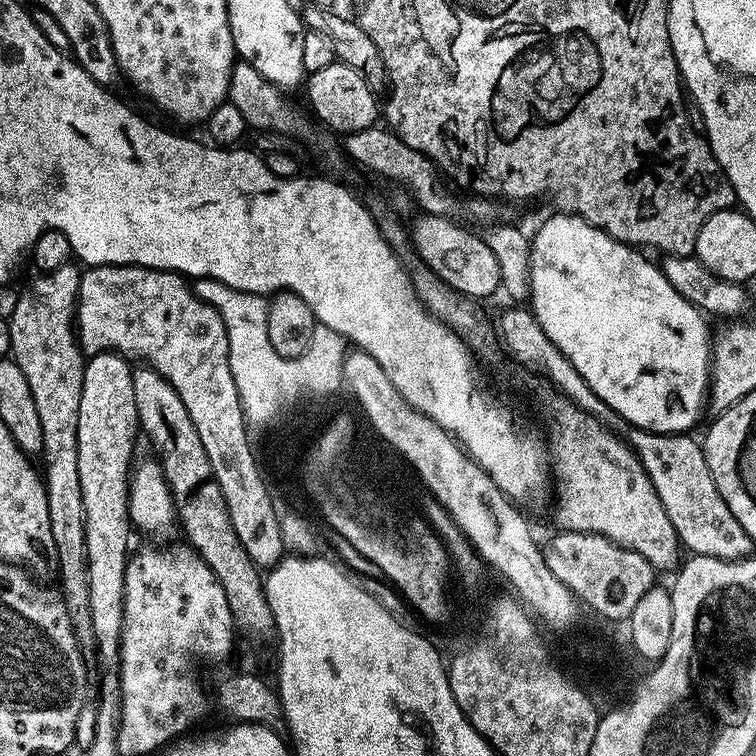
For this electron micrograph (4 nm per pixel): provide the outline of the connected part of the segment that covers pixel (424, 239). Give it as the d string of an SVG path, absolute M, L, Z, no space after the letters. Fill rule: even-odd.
M429 212L417 215L417 220L410 224L410 239L420 261L436 275L437 280L464 296L483 301L483 296L492 296L500 288L500 267L498 258L486 246L479 231L471 232L448 216L435 216Z

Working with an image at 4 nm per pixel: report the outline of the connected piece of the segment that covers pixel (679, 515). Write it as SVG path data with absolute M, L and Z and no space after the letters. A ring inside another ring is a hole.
M629 427L626 439L636 449L636 457L642 462L654 490L670 518L681 545L689 553L698 556L713 556L719 560L743 560L753 555L754 542L746 530L730 514L730 506L718 494L714 486L710 466L704 457L704 449L691 440L688 434L665 434L646 432Z

